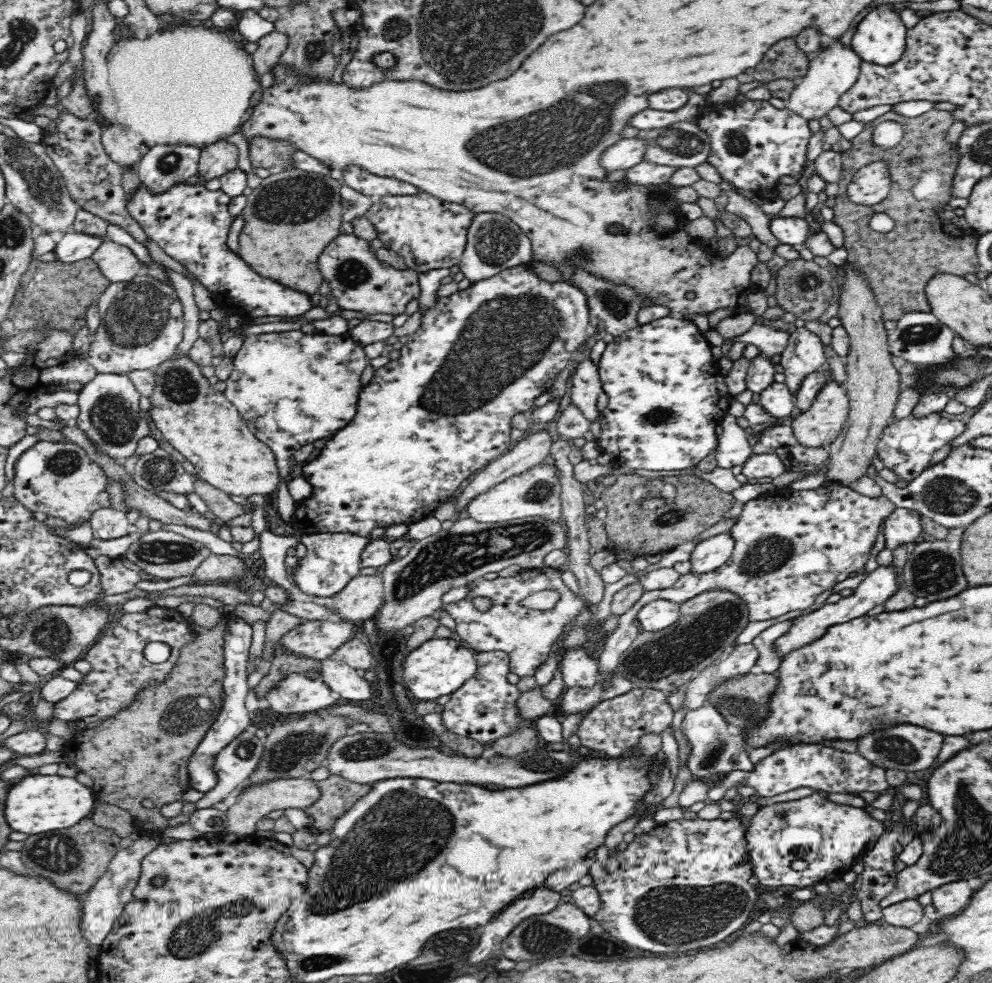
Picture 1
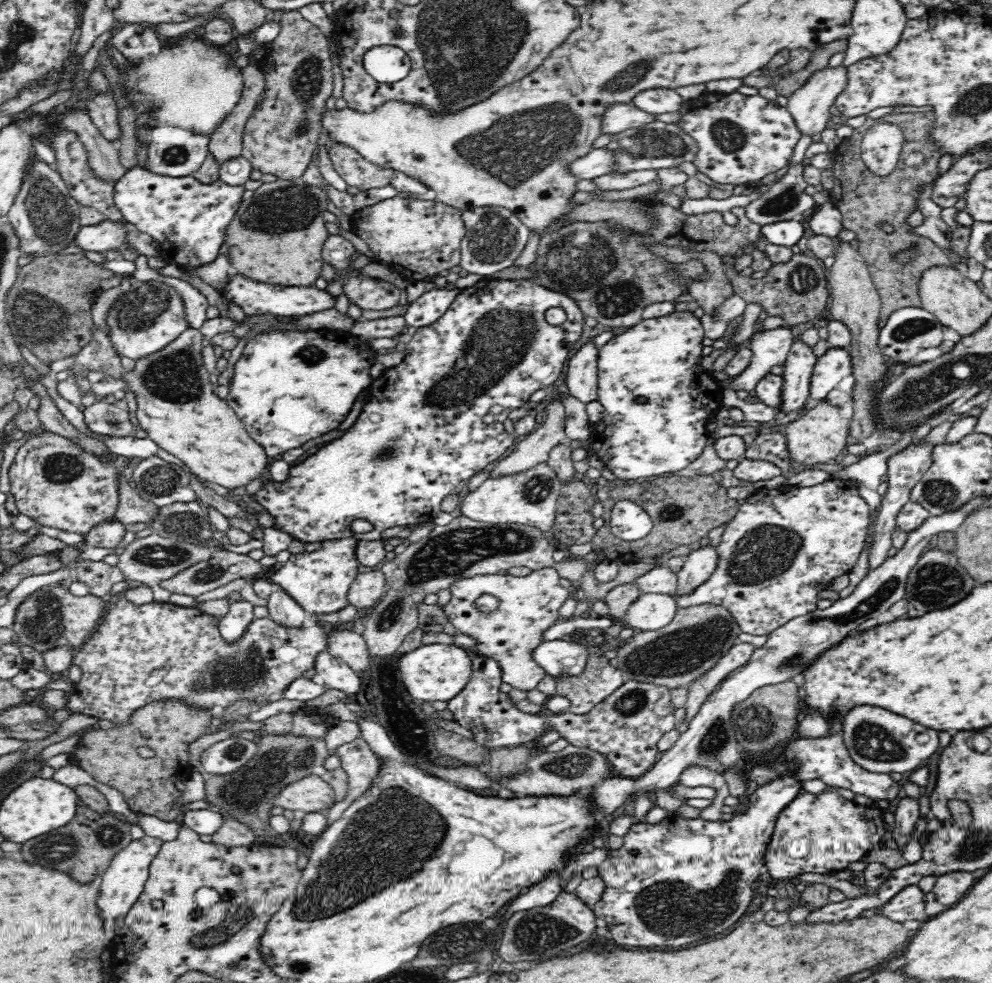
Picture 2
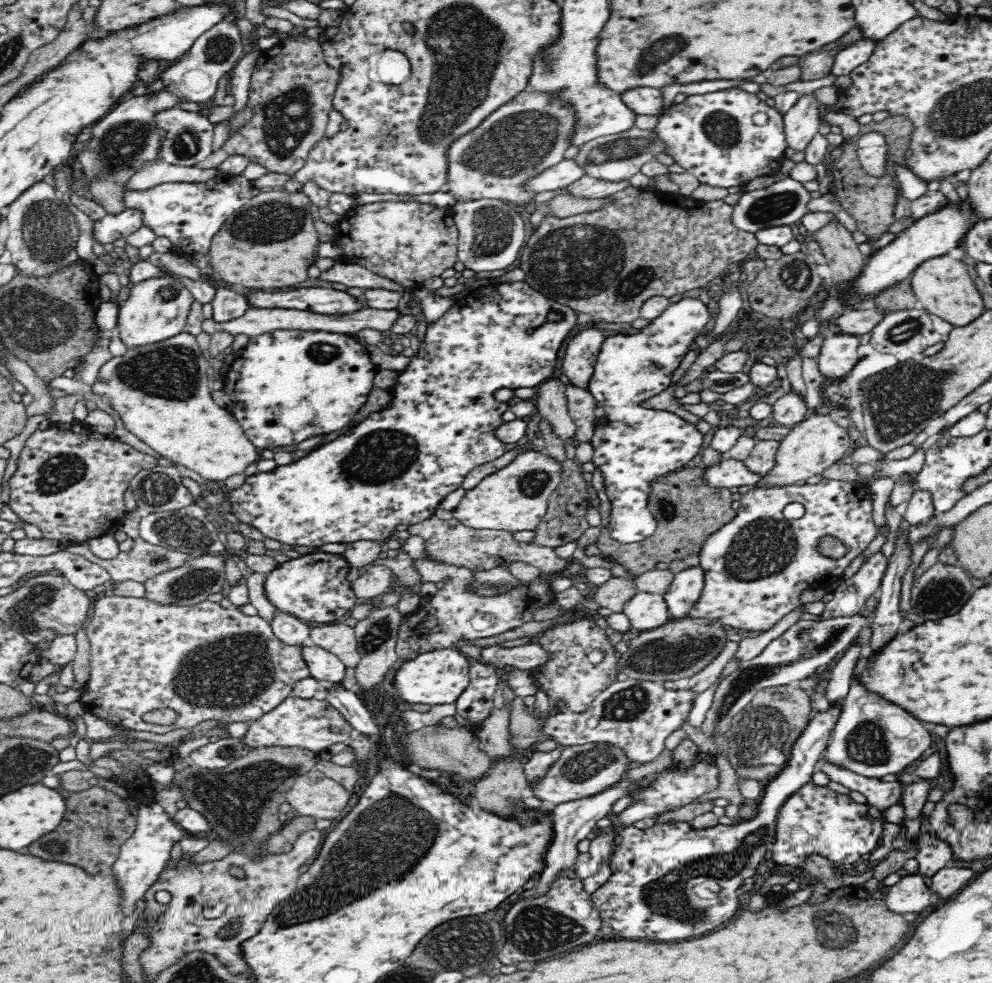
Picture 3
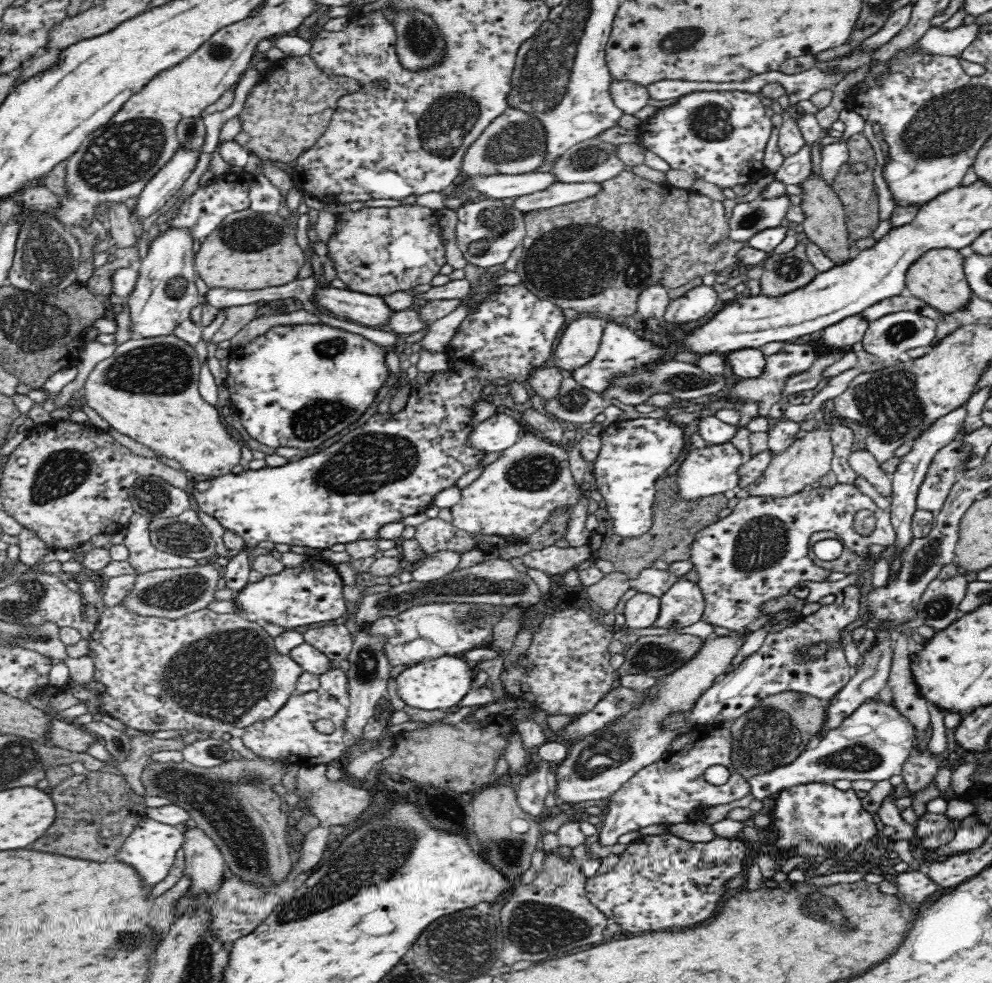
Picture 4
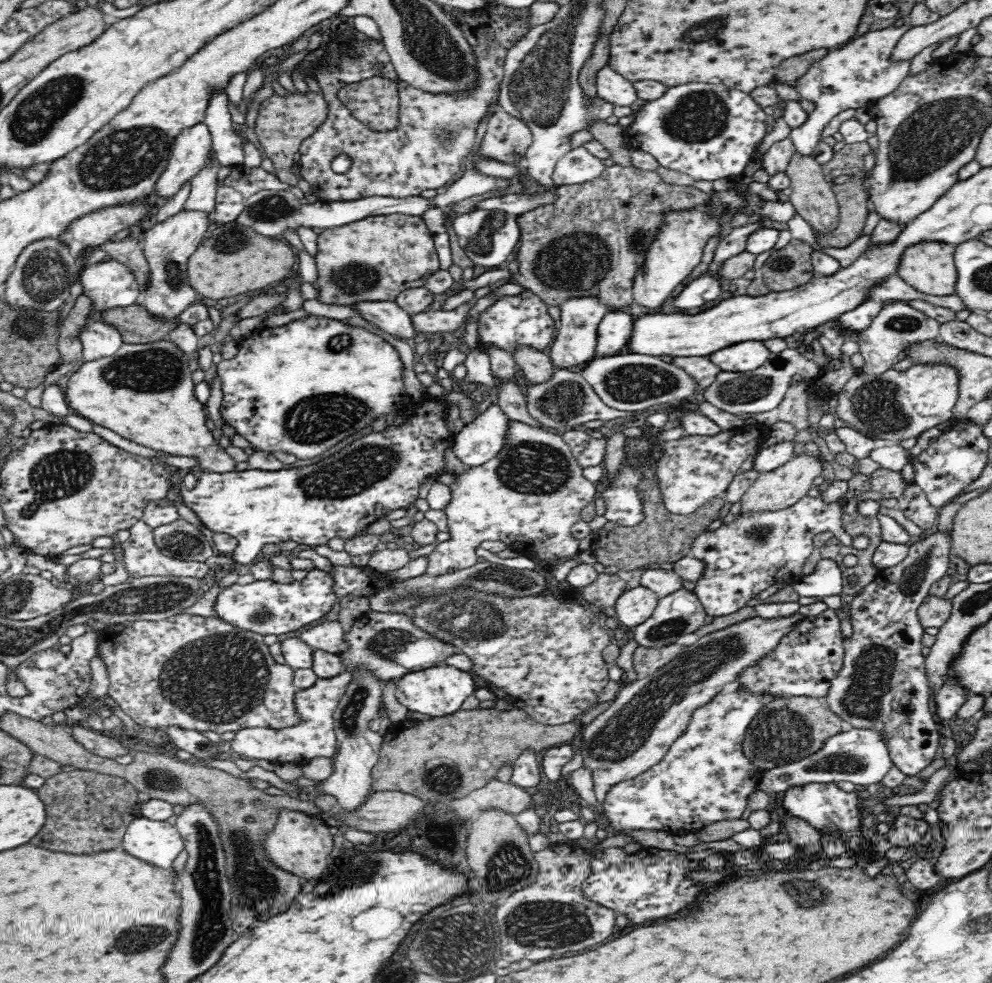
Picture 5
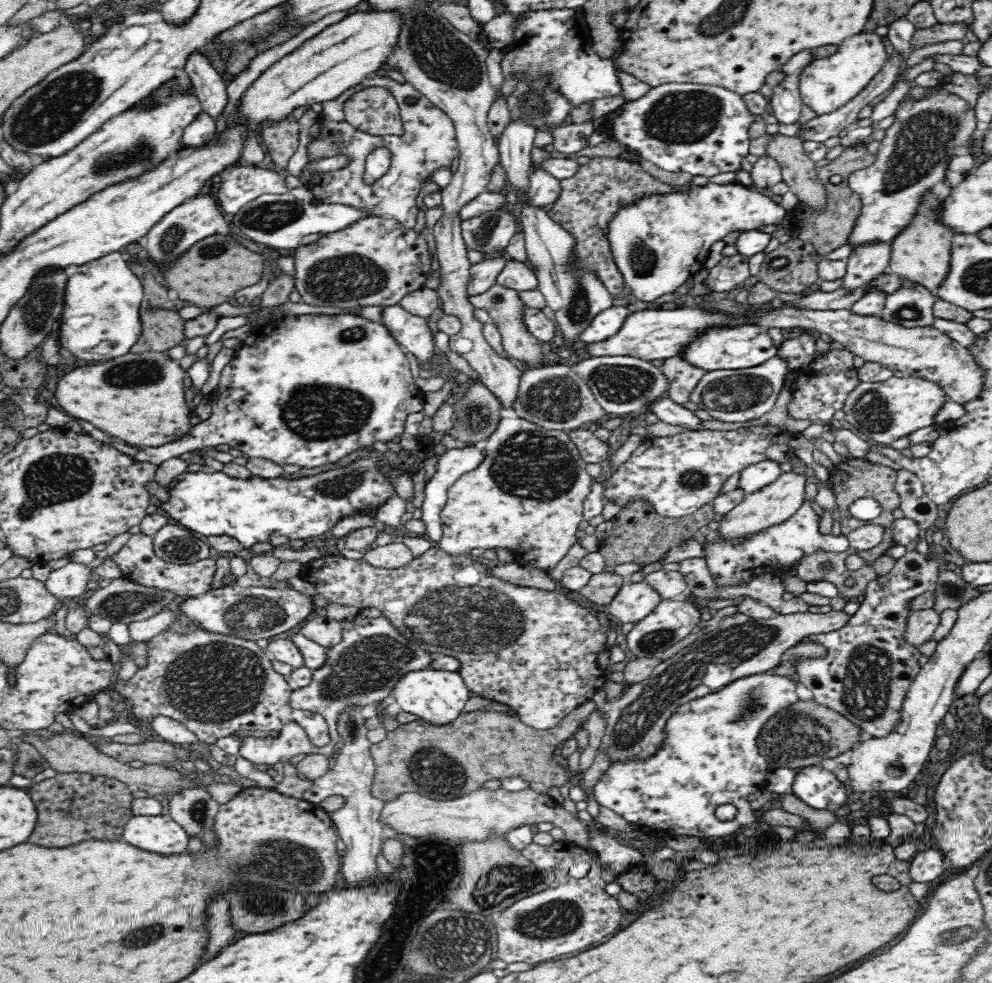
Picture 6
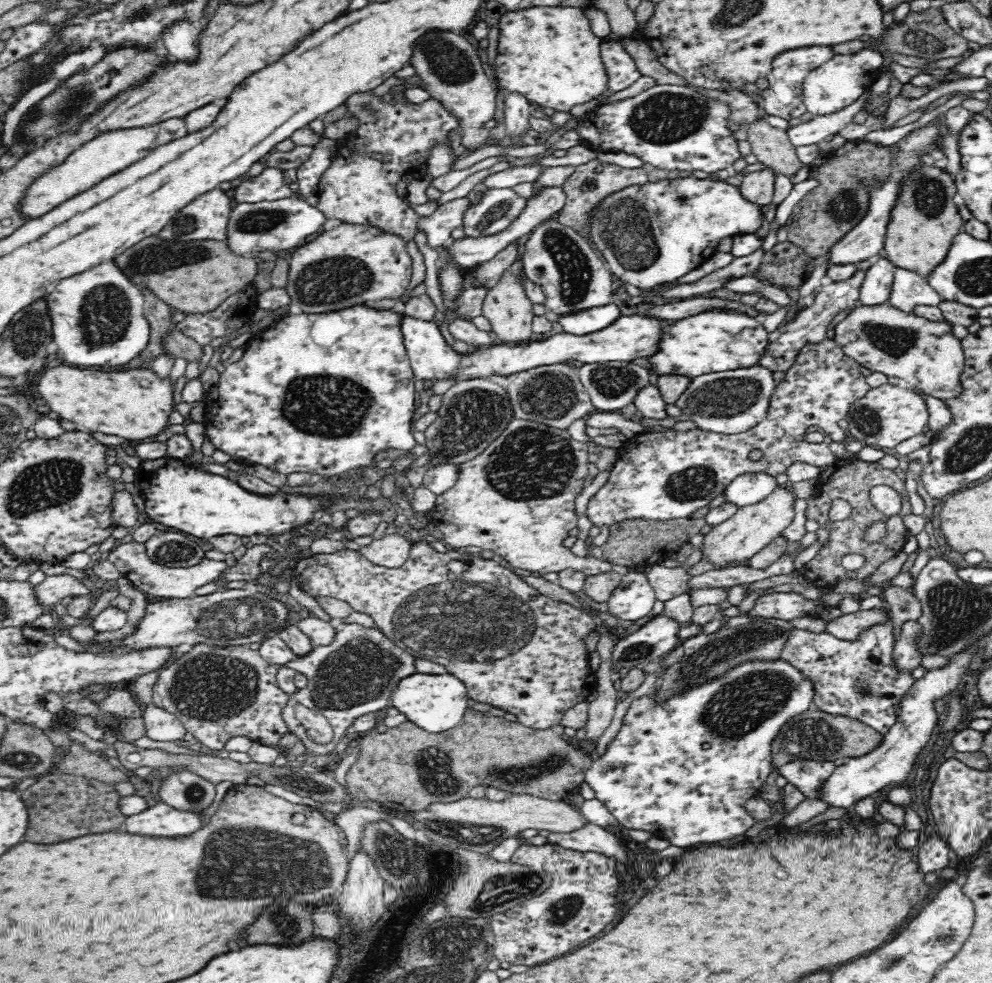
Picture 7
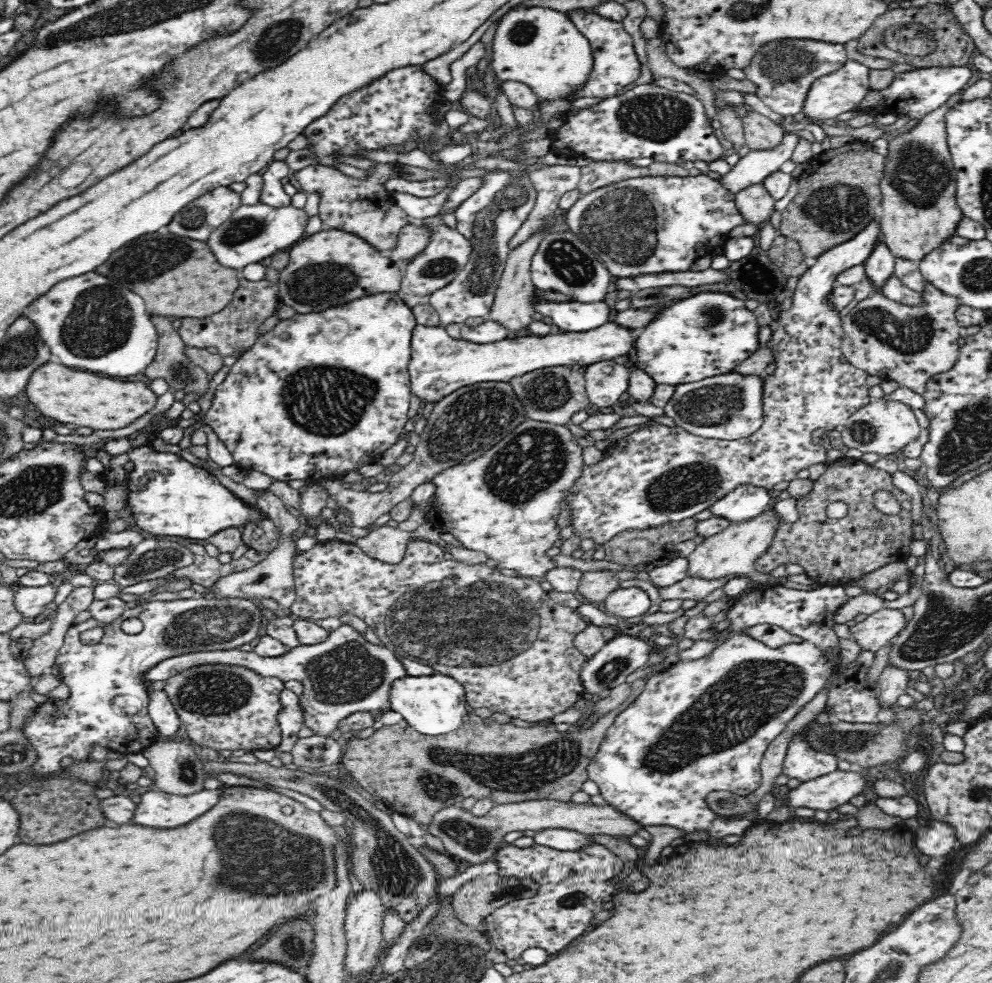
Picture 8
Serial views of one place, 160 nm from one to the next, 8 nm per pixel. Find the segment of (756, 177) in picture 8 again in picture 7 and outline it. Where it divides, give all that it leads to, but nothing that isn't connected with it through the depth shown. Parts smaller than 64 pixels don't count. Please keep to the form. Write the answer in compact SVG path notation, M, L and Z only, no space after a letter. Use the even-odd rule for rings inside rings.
M868 91L854 102L854 104L838 112L829 115L815 116L809 122L790 127L786 130L790 143L792 143L794 147L816 145L820 140L824 140L826 136L838 134L838 132L852 120L854 114L862 110L866 96L868 96Z

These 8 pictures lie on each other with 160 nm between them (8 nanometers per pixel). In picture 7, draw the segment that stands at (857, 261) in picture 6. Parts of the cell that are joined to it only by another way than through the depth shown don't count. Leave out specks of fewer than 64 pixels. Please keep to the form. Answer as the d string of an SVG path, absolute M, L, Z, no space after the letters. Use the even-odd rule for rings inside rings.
M861 265L858 270L848 280L833 283L830 286L819 286L814 303L805 306L797 312L797 316L785 326L779 326L776 330L768 333L768 347L761 355L758 366L766 367L766 369L774 371L788 370L796 358L799 356L800 350L807 345L817 344L824 341L827 336L828 326L832 325L832 321L840 312L844 312L846 308L854 306L860 298L860 290L864 281L864 272L866 265Z

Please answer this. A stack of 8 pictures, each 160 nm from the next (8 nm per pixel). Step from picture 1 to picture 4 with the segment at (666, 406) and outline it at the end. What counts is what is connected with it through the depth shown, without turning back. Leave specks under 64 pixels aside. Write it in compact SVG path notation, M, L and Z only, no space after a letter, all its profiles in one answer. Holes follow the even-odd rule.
M696 286L688 290L684 296L671 300L662 319L676 326L698 322L714 310L718 300L719 294L713 286ZM605 320L604 331L601 338L601 344L594 359L586 365L571 371L571 377L594 392L602 392L604 388L610 386L610 378L616 374L624 374L630 370L644 369L651 363L662 361L662 358L668 354L667 346L658 346L654 341L650 342L644 337L639 337L626 327L624 324L616 323L614 320ZM662 414L627 416L602 433L602 446L594 460L594 486L606 503L616 534L624 538L640 536L652 526L654 484L662 472L676 464L684 452L687 433L668 422Z

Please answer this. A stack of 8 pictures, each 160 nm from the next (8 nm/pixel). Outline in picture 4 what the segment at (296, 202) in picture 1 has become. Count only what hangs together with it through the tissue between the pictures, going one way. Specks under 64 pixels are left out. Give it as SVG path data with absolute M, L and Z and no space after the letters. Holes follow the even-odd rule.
M249 208L246 210L241 210L232 214L229 214L223 222L213 230L205 239L201 241L200 248L197 252L195 252L194 258L194 270L196 276L198 276L204 283L208 289L212 288L226 288L228 290L262 290L262 288L269 288L272 286L282 286L282 284L288 284L288 282L292 282L294 278L292 276L296 276L298 274L298 270L304 266L304 256L305 251L300 248L298 242L296 241L296 223L294 221L294 217L291 216L291 219L282 219L278 213L276 214L256 214L252 212Z

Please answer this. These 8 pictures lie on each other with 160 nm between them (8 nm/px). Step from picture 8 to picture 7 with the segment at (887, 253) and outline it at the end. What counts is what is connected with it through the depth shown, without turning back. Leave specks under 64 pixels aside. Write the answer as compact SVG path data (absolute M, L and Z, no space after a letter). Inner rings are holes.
M878 256L866 265L859 298L862 305L875 306L889 301L896 268L885 256Z

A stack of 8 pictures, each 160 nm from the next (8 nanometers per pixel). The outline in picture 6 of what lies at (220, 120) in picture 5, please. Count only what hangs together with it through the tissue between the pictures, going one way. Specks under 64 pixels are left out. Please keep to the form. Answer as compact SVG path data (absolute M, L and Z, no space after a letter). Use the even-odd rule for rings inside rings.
M203 49L194 50L184 64L183 75L190 80L193 92L203 106L203 110L218 118L228 102L226 87L220 74L210 65Z

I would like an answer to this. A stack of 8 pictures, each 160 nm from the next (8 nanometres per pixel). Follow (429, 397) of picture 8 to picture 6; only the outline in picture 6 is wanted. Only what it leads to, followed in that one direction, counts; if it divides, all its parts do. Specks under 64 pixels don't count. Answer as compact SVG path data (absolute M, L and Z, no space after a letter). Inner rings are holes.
M688 302L678 304L678 310L638 310L626 318L621 330L606 341L586 343L586 353L590 358L604 358L606 356L628 356L638 358L645 362L673 358L679 356L702 330L719 327L732 327L735 325L749 324L743 318L723 316L716 312L698 310ZM393 305L384 310L381 322L404 351L416 357L419 364L432 362L437 347L427 318L413 316L402 306Z

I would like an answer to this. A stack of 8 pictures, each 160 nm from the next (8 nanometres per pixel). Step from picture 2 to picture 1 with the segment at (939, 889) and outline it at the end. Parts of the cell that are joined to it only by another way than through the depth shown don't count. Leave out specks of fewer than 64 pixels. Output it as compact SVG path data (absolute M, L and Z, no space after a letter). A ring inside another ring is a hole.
M954 880L948 884L942 884L932 890L932 904L935 910L941 912L944 916L950 917L954 914L960 914L962 910L970 903L973 898L974 890L970 888L967 880Z

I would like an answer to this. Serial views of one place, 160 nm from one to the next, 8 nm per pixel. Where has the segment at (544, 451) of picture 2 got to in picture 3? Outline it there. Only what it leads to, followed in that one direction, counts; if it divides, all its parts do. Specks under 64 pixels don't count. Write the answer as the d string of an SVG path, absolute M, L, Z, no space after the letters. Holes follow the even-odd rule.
M560 378L544 380L535 389L536 404L540 417L548 419L554 433L565 440L574 439L578 427L568 413L565 385Z

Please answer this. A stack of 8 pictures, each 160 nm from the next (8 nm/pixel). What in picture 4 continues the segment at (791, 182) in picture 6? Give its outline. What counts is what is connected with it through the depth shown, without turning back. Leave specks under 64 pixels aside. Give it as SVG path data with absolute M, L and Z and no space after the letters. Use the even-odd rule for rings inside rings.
M810 170L810 176L804 182L800 182L799 186L802 188L799 205L802 213L804 213L803 231L807 234L808 240L818 245L828 258L836 261L837 264L842 264L855 253L850 251L852 242L848 240L845 207L842 206L841 199L838 198L830 183L823 179L821 171L817 173Z

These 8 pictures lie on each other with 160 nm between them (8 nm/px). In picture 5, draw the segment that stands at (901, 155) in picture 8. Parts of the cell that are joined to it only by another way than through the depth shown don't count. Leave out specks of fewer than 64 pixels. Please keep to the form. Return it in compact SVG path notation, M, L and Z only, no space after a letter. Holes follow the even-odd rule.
M928 240L906 246L904 254L898 260L896 272L900 278L920 293L930 294L934 297L955 294L957 270L954 264L954 250L955 245L938 242L937 240Z

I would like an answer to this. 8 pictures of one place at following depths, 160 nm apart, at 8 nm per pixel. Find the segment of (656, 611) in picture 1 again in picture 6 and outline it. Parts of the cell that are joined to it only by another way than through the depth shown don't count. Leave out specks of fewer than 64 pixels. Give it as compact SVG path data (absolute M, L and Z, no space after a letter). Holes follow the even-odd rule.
M625 579L612 602L605 608L620 622L637 623L648 616L660 601L661 596L645 579L640 582Z

